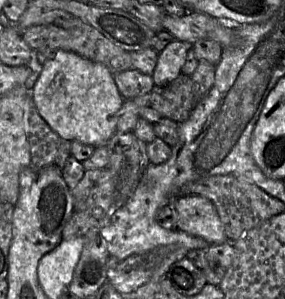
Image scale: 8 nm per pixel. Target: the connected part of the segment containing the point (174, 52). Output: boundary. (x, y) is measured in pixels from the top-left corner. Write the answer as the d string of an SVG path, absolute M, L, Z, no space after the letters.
M173 40L161 52L153 71L155 89L159 90L172 82L181 74L181 68L186 61L191 44Z

